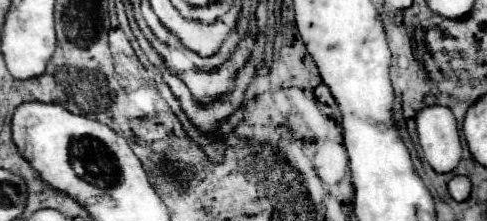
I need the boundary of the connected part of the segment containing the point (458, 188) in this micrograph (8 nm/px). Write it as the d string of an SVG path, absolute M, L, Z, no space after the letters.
M456 175L448 183L448 193L454 201L466 201L470 197L470 179Z

